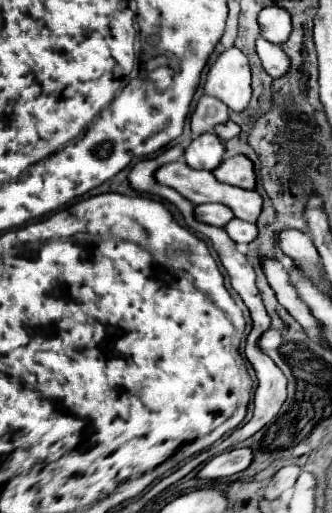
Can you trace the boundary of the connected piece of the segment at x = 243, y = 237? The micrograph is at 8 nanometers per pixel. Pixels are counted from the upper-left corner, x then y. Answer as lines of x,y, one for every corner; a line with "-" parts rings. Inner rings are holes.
231,219
225,227
227,235
235,241
235,243
251,243
257,237
257,227
255,223
245,223
241,219

